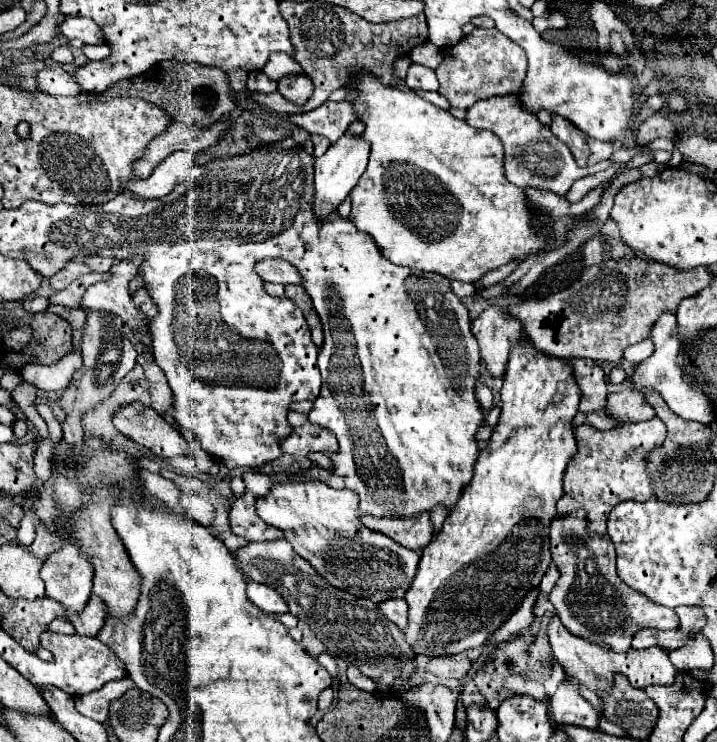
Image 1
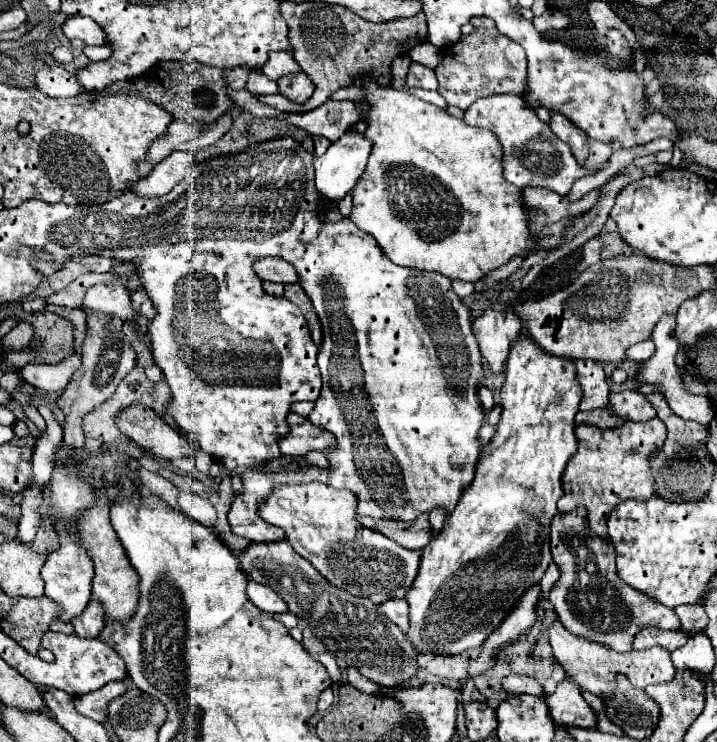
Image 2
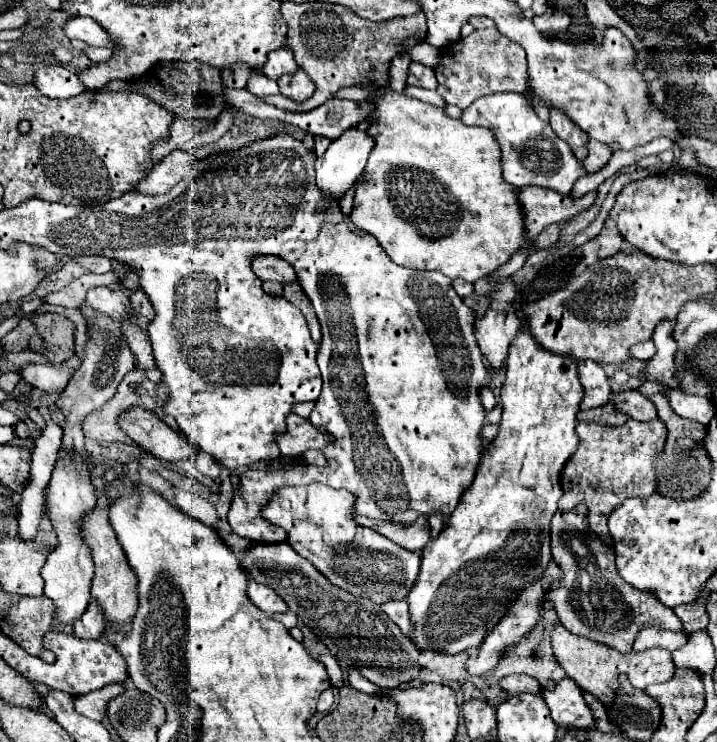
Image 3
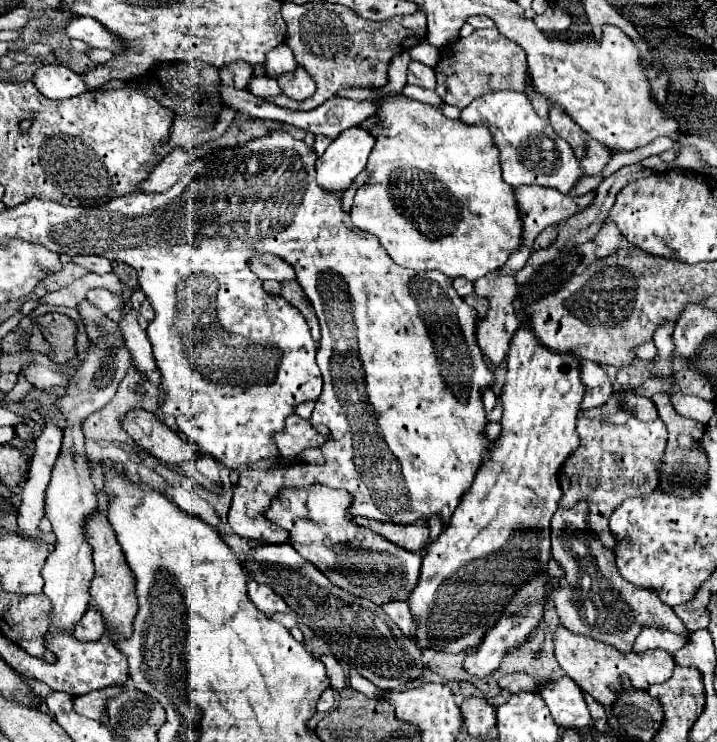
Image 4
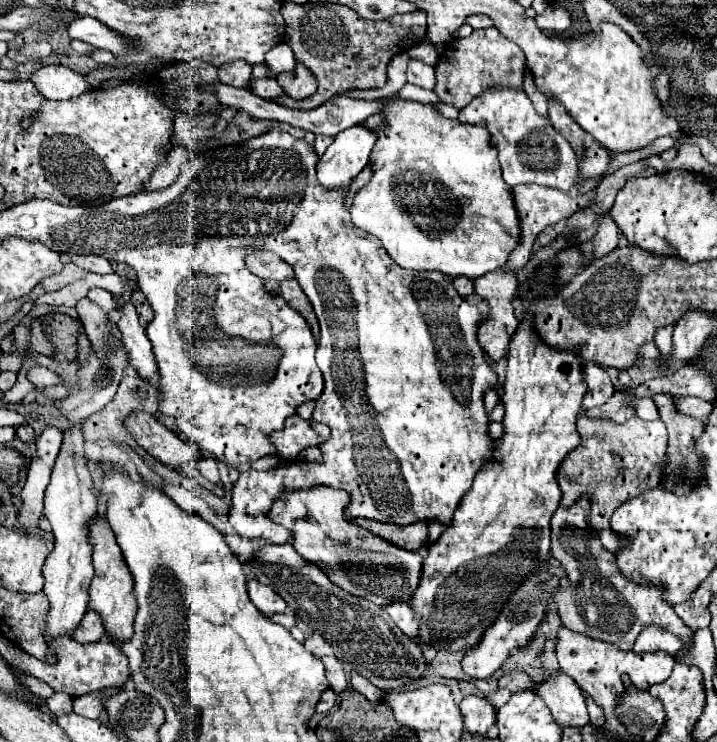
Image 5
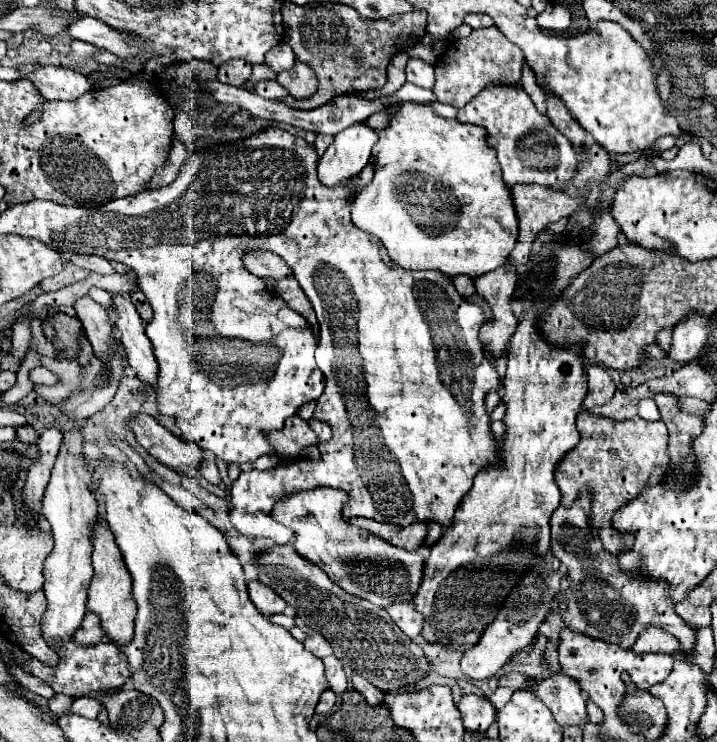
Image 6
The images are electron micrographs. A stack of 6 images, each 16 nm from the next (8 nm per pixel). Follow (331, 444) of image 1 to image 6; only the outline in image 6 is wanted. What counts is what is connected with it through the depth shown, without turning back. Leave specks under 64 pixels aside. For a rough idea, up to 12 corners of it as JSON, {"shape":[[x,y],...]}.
{"shape":[[298,414],[268,440],[280,460],[294,460],[306,446],[320,444]]}

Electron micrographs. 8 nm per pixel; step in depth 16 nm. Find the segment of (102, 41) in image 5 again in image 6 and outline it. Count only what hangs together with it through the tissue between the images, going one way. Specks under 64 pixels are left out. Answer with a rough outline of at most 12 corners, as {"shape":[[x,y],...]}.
{"shape":[[76,18],[70,38],[90,42],[120,58],[138,54],[146,44],[138,36],[108,28],[104,22]]}

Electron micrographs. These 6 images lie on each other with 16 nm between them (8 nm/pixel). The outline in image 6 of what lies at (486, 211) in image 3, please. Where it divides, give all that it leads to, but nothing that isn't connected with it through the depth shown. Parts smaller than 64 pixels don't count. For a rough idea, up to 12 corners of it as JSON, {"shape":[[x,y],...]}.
{"shape":[[394,102],[352,222],[478,278],[518,216],[482,126]]}

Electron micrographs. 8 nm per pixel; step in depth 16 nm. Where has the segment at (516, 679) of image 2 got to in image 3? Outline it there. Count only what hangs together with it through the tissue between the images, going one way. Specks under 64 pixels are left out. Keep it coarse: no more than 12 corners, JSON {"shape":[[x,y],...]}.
{"shape":[[510,674],[502,678],[508,694],[538,694],[542,686],[526,674]]}

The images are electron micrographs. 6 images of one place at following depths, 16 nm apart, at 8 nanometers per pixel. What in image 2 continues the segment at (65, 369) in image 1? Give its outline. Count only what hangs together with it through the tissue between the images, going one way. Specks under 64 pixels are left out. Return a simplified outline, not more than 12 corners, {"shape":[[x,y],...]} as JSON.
{"shape":[[74,352],[57,365],[27,364],[21,377],[36,388],[66,388],[82,365]]}

